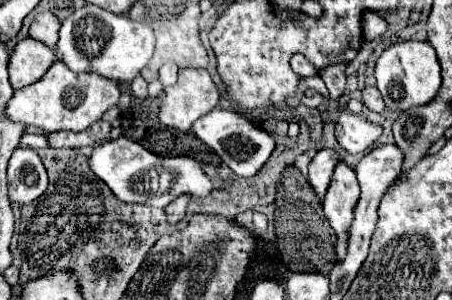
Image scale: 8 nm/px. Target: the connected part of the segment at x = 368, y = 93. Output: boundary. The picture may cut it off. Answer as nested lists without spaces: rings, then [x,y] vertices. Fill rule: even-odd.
[[[364,87],[362,89],[362,103],[370,109],[370,111],[376,111],[376,113],[382,113],[384,111],[384,101],[378,93],[376,87]]]

